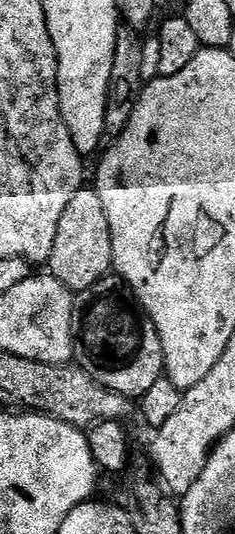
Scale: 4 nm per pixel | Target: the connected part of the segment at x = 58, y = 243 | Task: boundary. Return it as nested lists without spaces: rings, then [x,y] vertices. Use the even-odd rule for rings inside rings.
[[[84,186],[72,196],[72,200],[64,208],[47,265],[49,273],[73,293],[86,291],[111,271],[111,232],[108,228],[107,213],[104,212],[104,204],[100,201],[97,189]]]

